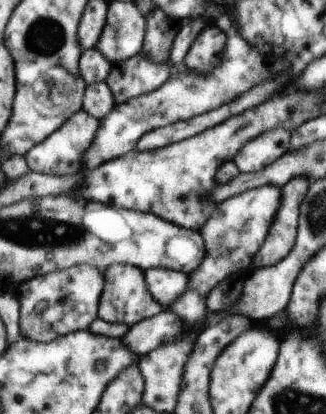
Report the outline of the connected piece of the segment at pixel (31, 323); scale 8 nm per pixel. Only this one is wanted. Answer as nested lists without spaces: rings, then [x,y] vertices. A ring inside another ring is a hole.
[[[83,264],[50,274],[34,277],[16,285],[16,294],[21,305],[19,329],[25,339],[35,342],[51,342],[57,336],[87,330],[98,319],[98,305],[104,288],[104,273],[96,267]]]

